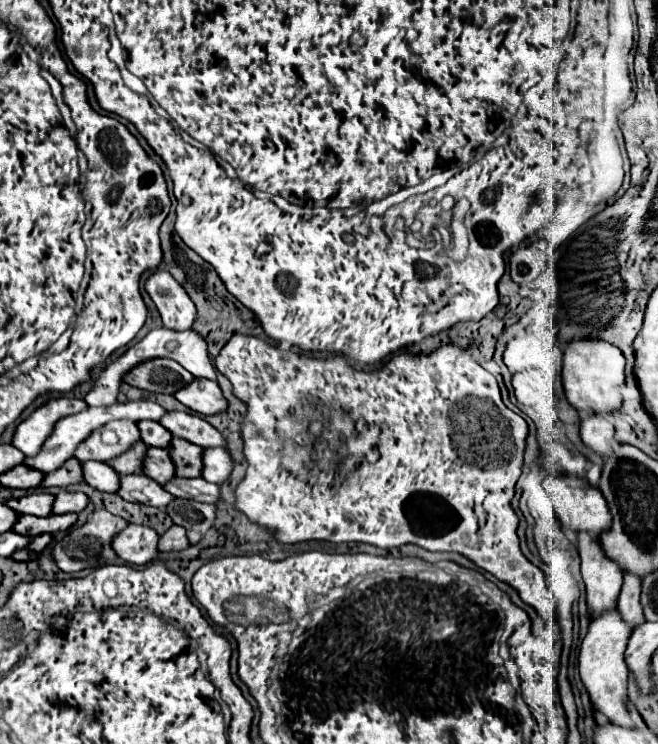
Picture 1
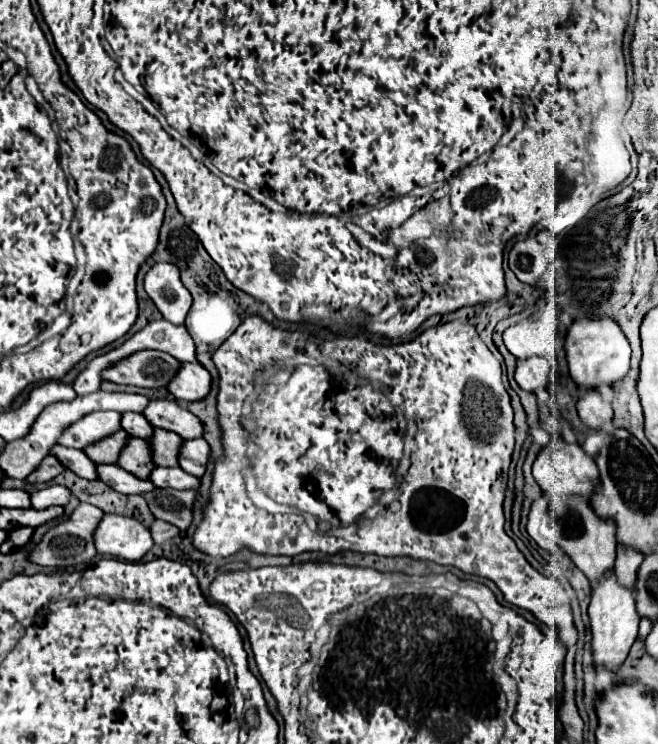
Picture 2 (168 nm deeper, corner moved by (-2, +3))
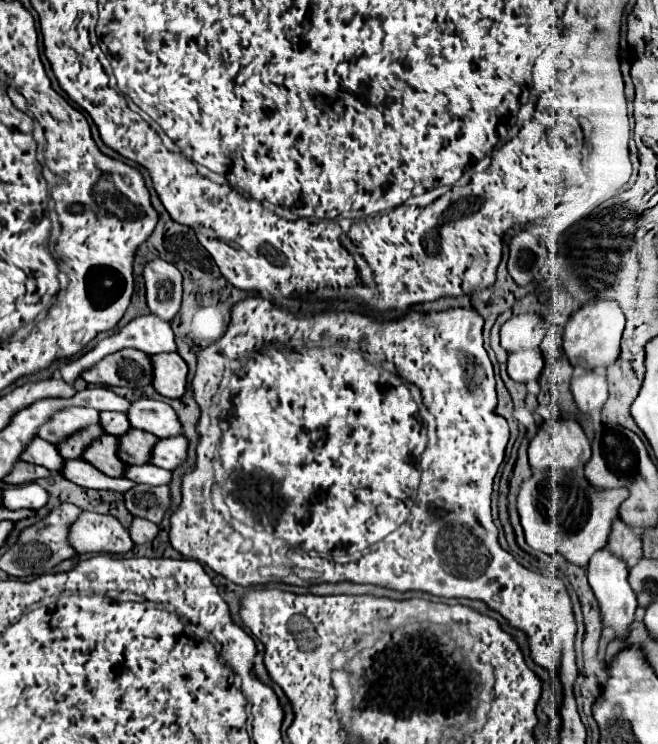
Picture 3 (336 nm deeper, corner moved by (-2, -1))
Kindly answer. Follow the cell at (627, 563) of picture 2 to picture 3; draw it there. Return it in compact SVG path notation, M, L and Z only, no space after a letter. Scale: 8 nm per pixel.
M620 518L612 524L612 534L608 538L608 548L620 556L626 564L636 564L642 558L642 542L640 536L624 524Z

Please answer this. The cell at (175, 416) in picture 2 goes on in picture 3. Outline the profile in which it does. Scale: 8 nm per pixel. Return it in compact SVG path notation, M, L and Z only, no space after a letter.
M142 398L134 400L132 406L126 412L128 422L132 428L146 430L154 434L156 438L168 438L168 436L178 436L182 432L180 420L172 406L160 400L152 398Z

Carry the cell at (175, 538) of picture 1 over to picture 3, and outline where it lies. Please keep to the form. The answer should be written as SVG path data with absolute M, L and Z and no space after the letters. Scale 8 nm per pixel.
M134 518L132 526L128 528L128 532L130 532L130 538L132 538L134 544L146 544L146 542L150 542L150 540L156 538L158 526L152 524L152 522L148 522L148 520Z

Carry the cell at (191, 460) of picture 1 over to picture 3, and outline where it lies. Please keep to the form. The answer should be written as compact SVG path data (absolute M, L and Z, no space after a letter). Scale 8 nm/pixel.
M130 428L128 434L118 438L118 442L120 442L120 460L124 460L126 464L148 464L152 446L158 440L154 434Z

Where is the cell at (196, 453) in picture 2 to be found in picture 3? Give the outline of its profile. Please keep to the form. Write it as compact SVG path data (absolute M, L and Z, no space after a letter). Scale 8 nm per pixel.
M184 436L162 438L152 448L150 464L160 466L164 470L174 470L176 466L180 466L186 460L186 450L188 450L188 440Z

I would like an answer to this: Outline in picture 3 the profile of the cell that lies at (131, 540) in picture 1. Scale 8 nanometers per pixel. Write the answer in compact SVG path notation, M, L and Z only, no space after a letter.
M80 512L80 518L76 518L68 532L68 544L78 554L126 554L134 548L128 530L116 518L94 512Z

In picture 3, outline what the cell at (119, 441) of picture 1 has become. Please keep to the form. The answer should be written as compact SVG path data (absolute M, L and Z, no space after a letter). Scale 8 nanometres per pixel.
M64 408L56 412L44 426L40 426L38 436L44 438L46 442L58 444L60 440L68 438L76 430L88 426L88 424L98 424L98 410L92 408Z

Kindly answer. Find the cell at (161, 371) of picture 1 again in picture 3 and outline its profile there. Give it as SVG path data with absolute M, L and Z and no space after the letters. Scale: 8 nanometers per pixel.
M124 348L108 354L90 370L84 370L80 378L88 384L100 386L148 386L152 384L152 362L148 354L134 348Z

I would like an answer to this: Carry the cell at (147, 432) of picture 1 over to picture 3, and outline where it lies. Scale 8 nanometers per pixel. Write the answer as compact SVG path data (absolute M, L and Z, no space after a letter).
M100 412L100 426L104 426L106 434L122 436L128 432L130 424L122 412Z

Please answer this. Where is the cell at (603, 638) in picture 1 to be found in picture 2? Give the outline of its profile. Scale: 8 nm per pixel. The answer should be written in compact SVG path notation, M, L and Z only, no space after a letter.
M610 572L604 582L592 588L592 600L588 606L590 628L592 628L592 658L594 666L602 666L606 670L618 670L618 666L626 660L632 644L638 638L640 616L634 606L634 594L616 582L614 572Z

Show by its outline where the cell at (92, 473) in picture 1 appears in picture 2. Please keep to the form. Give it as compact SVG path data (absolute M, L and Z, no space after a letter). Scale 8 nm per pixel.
M56 444L56 446L52 448L52 456L56 456L56 458L58 458L68 470L72 470L76 476L86 478L86 480L98 480L96 464L94 464L92 460L88 460L82 450L64 448L64 446Z

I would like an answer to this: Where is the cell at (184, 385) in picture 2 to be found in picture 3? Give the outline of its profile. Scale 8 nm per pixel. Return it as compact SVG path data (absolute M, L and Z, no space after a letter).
M154 354L152 356L152 386L166 398L182 398L186 392L188 366L176 354Z

